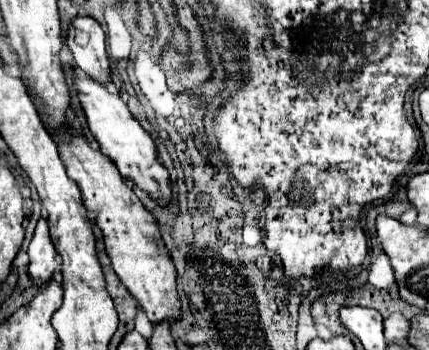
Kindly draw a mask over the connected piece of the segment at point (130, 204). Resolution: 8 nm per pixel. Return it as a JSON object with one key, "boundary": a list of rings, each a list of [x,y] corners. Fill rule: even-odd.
{"boundary":[[[75,137],[71,143],[55,139],[59,155],[67,167],[67,175],[79,185],[83,203],[89,211],[97,213],[95,221],[105,237],[105,251],[113,263],[113,269],[121,283],[127,287],[137,305],[145,311],[153,325],[163,321],[181,319],[181,301],[177,295],[177,269],[171,261],[171,255],[163,243],[159,225],[155,217],[143,207],[139,197],[129,189],[119,175],[111,159],[103,157],[99,151],[91,149],[83,137]]]}

